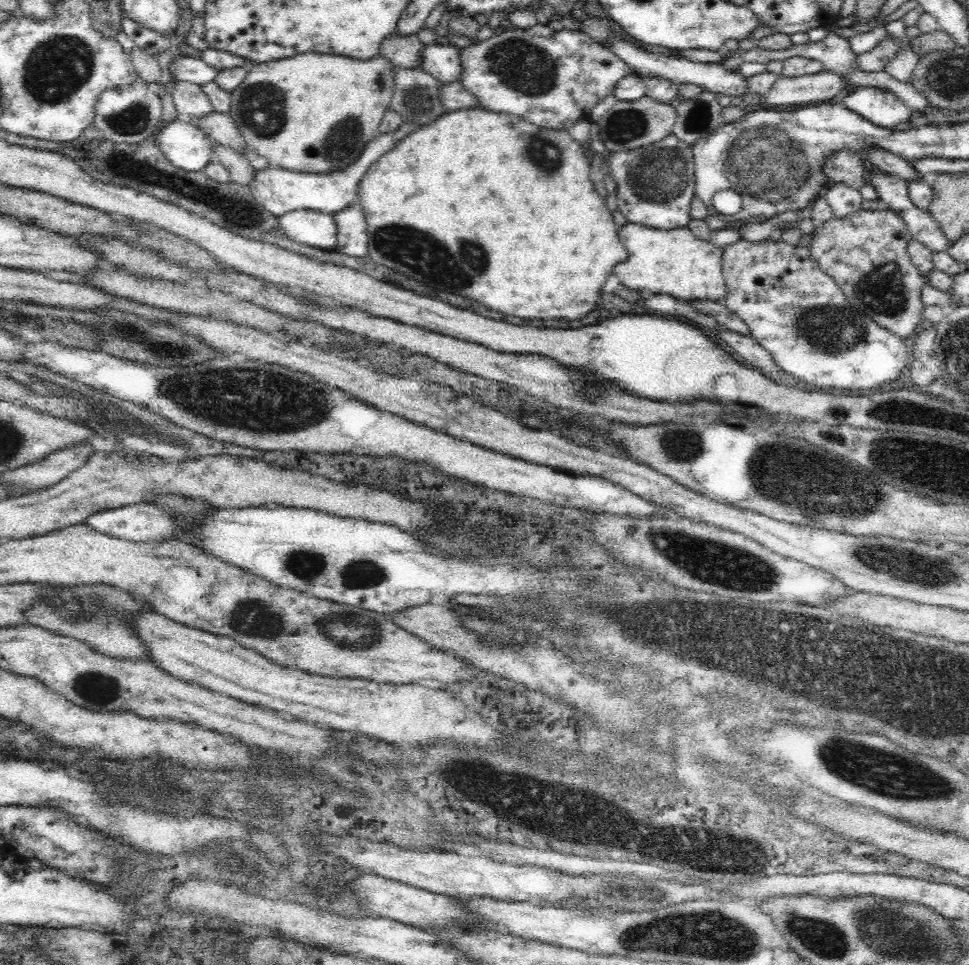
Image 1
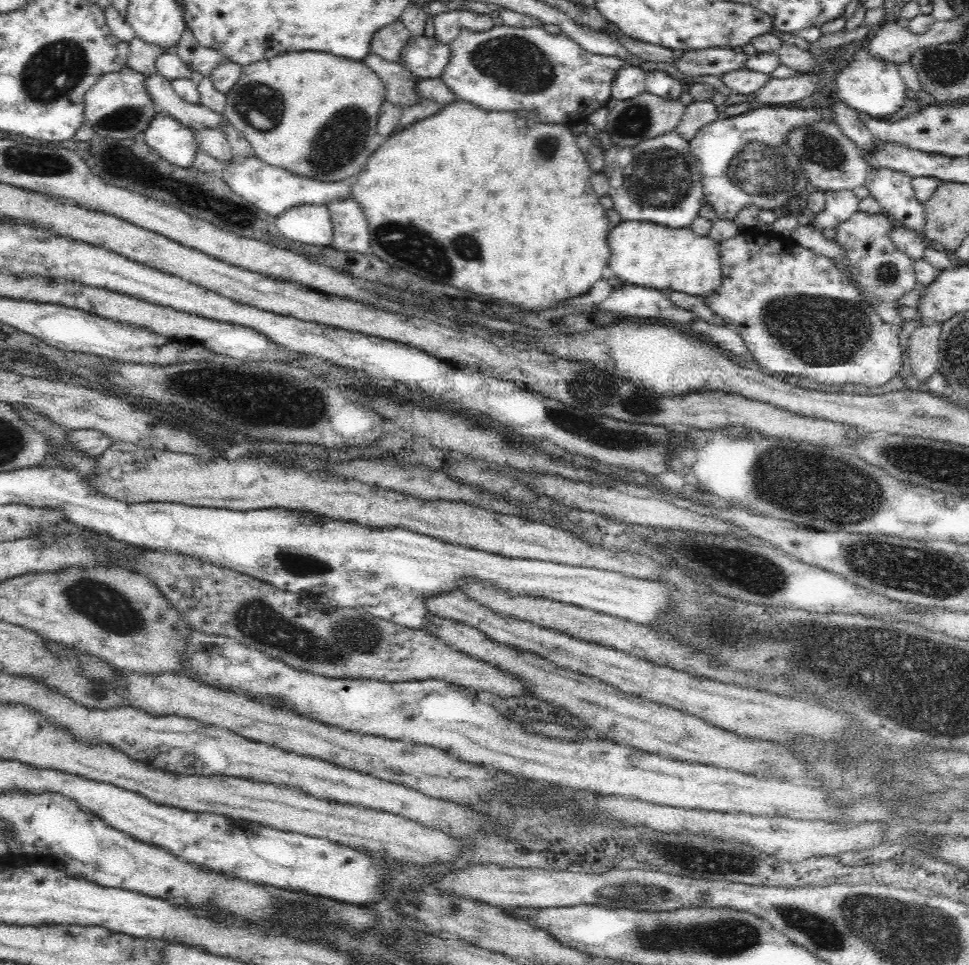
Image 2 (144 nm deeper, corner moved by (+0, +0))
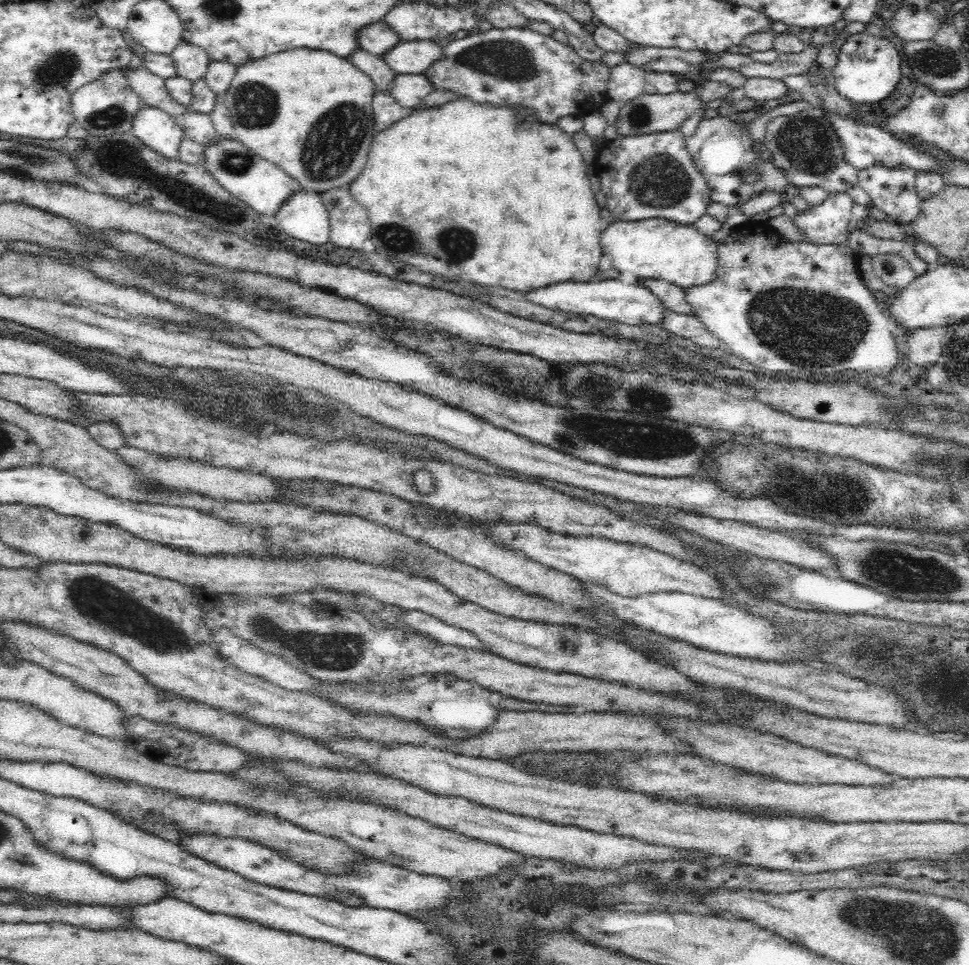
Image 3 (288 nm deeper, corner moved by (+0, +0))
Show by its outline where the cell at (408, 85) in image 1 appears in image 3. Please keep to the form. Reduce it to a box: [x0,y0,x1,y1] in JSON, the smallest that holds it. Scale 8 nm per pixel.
[346,50,396,94]

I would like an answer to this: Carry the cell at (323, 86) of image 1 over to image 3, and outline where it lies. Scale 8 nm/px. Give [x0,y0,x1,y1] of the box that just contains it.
[224,50,378,192]

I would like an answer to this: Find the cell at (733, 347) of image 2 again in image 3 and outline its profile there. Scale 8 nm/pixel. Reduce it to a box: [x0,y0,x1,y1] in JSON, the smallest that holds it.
[662,312,724,348]

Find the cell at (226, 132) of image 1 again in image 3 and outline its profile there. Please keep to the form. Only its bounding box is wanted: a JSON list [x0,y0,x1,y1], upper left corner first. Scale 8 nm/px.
[122,68,192,122]

